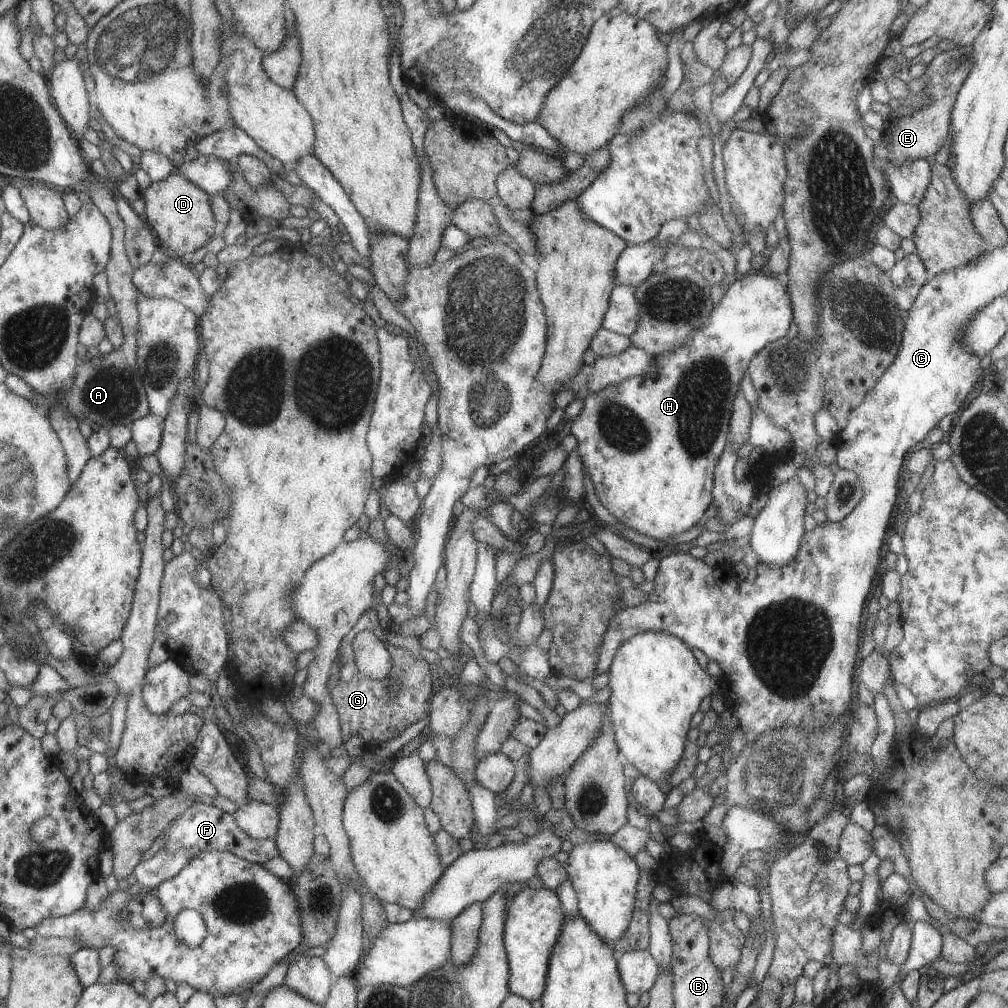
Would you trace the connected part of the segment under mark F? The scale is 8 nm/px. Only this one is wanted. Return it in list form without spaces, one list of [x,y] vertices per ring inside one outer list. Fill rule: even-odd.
[[[201,799],[193,803],[187,810],[178,814],[178,818],[173,818],[159,836],[163,835],[165,844],[163,850],[175,852],[175,850],[189,850],[195,855],[198,852],[227,851],[233,853],[241,859],[245,859],[251,864],[265,864],[271,858],[279,858],[275,838],[263,838],[258,842],[251,841],[251,838],[241,830],[234,821],[231,813],[225,813],[210,804],[208,800]]]

